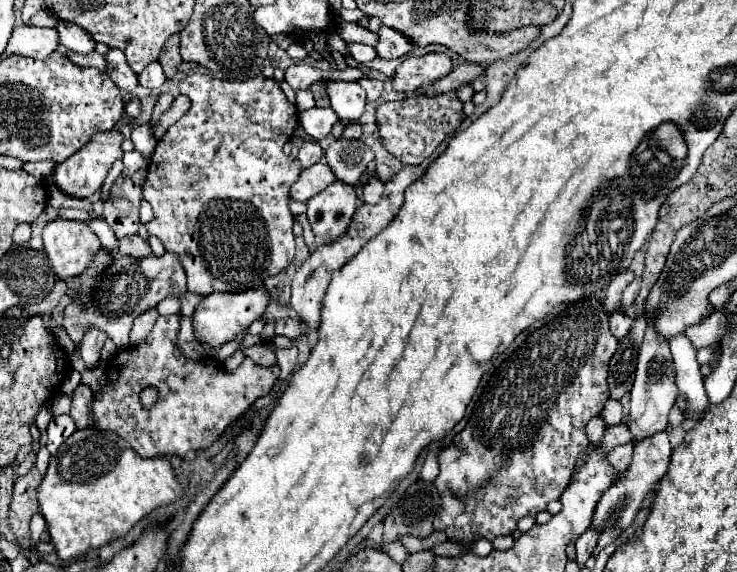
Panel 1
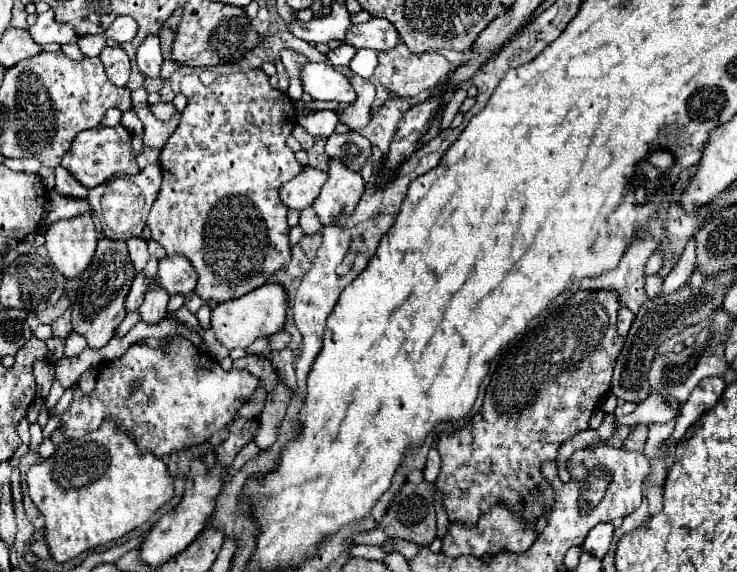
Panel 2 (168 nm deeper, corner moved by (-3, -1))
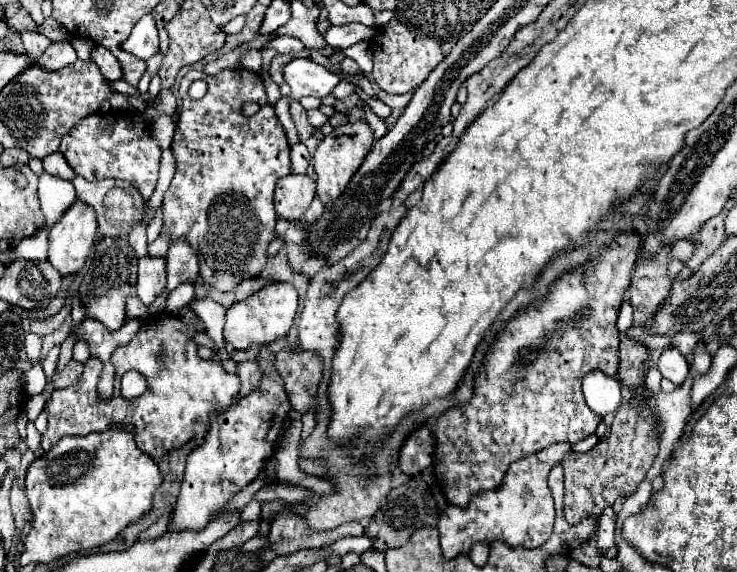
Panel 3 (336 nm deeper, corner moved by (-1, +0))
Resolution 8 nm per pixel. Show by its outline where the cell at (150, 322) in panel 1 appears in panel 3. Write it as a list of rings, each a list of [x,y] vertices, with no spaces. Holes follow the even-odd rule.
[[[144,256],[138,262],[138,282],[136,294],[142,304],[150,306],[166,288],[166,264],[160,256]]]

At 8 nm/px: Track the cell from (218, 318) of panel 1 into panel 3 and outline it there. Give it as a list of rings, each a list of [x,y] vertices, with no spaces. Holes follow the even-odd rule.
[[[272,282],[262,290],[258,290],[256,294],[248,296],[246,300],[234,302],[226,310],[224,340],[236,350],[246,350],[248,344],[270,344],[276,338],[282,338],[288,334],[290,326],[294,324],[296,308],[298,308],[296,288],[286,282]]]

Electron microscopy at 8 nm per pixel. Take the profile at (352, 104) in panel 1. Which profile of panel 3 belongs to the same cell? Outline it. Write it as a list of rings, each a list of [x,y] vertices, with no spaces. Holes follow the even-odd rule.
[[[294,58],[284,68],[284,80],[290,84],[292,100],[300,100],[302,96],[324,98],[332,94],[338,86],[340,78],[334,72],[328,72],[324,66],[312,62],[310,58]]]

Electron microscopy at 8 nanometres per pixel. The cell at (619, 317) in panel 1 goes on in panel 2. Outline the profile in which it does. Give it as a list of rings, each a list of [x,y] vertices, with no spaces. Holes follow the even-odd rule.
[[[620,307],[620,311],[618,311],[618,333],[622,337],[626,337],[632,321],[634,321],[634,313],[628,307]]]

